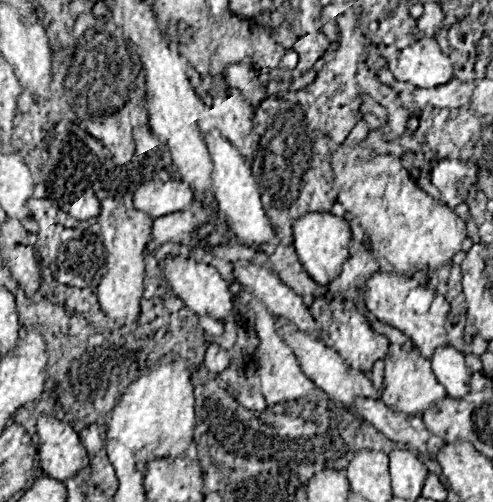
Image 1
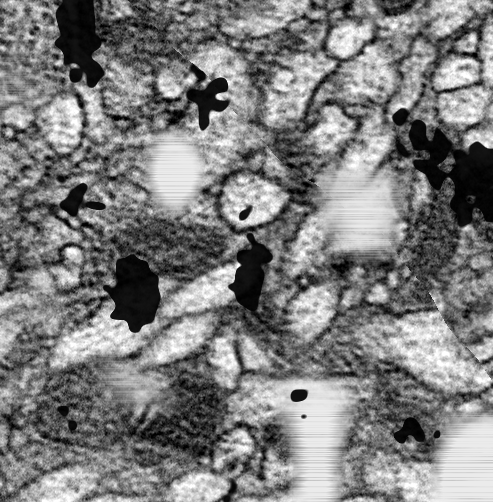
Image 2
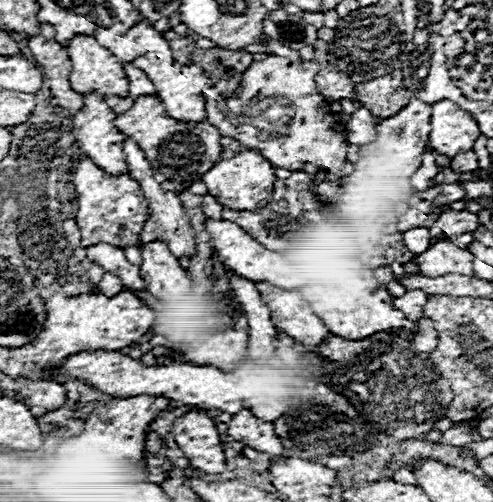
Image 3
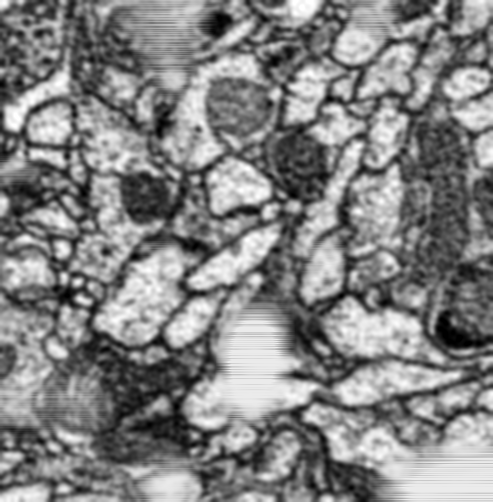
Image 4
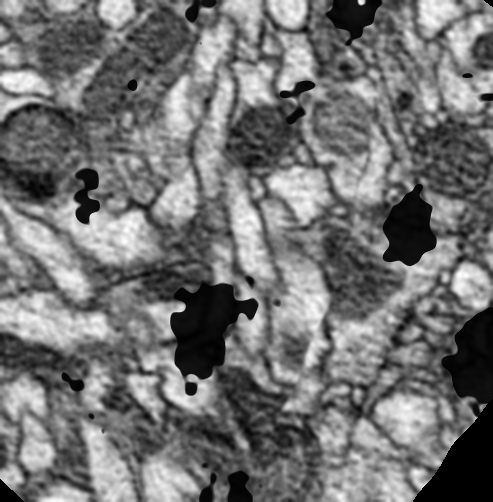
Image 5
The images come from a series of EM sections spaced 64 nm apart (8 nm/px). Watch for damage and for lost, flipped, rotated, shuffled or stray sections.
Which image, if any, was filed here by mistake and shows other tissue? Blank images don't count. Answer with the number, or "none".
none

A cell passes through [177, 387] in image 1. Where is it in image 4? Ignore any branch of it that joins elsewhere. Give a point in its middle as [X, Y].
[358, 335]

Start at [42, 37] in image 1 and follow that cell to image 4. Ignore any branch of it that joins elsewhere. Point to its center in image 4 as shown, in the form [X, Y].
[20, 501]

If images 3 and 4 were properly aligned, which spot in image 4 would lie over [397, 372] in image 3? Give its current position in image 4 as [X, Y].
[83, 380]

